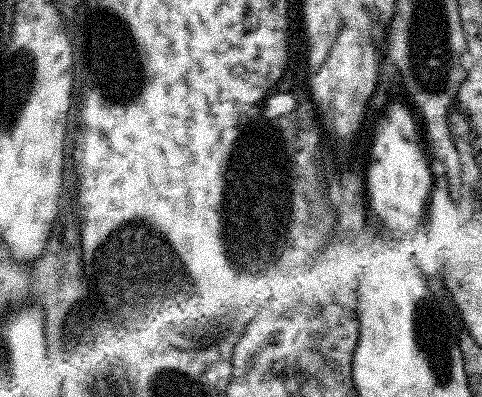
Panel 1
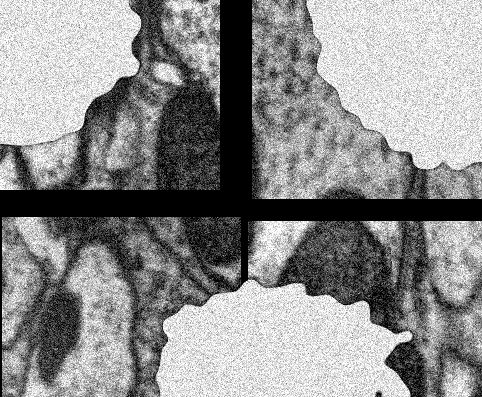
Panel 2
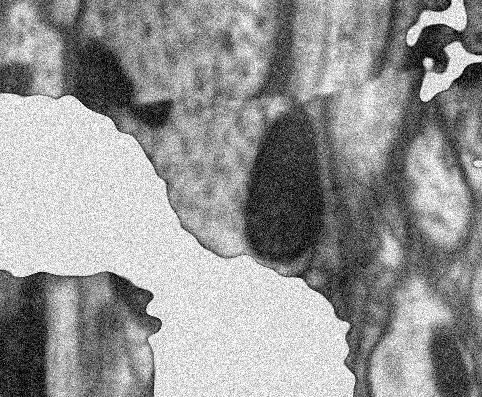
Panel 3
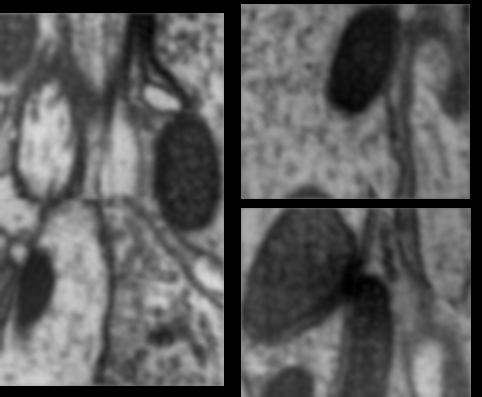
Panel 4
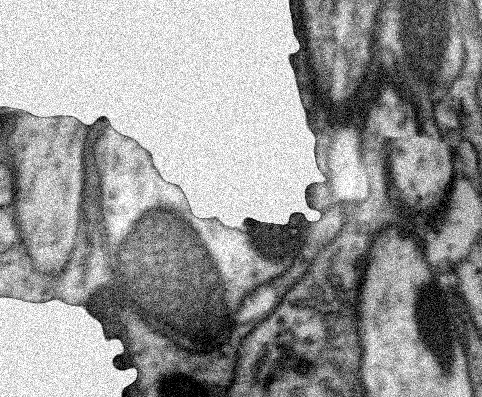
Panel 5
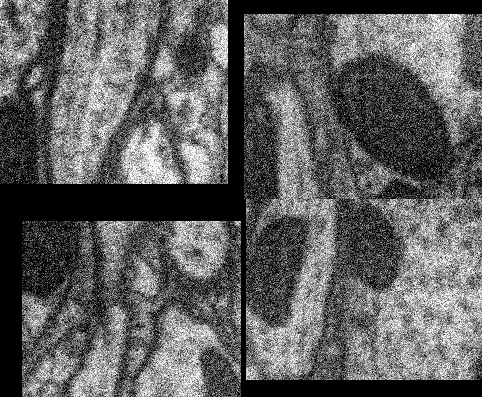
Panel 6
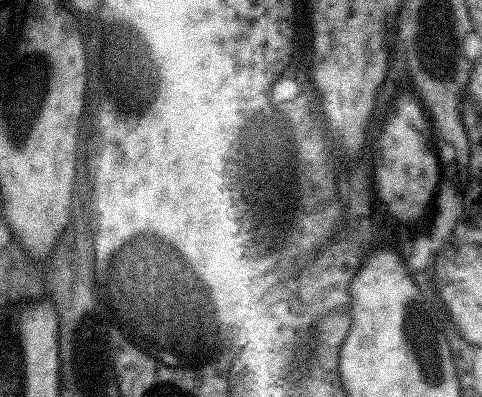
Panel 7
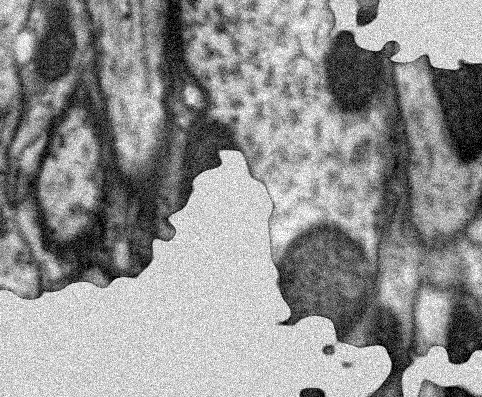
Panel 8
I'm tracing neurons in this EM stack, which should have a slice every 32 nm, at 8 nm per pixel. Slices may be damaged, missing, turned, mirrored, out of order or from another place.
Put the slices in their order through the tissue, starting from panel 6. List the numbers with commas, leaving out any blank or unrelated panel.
6, 3, 8, 7, 1, 2, 5, 4

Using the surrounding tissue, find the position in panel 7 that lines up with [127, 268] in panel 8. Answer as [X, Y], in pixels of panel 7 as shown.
[351, 257]

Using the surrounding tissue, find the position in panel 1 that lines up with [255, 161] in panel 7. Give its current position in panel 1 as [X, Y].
[250, 175]

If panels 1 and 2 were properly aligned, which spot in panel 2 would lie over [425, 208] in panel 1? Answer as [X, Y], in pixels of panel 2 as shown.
[23, 174]

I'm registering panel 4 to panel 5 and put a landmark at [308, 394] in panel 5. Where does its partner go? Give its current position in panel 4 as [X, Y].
[159, 366]

